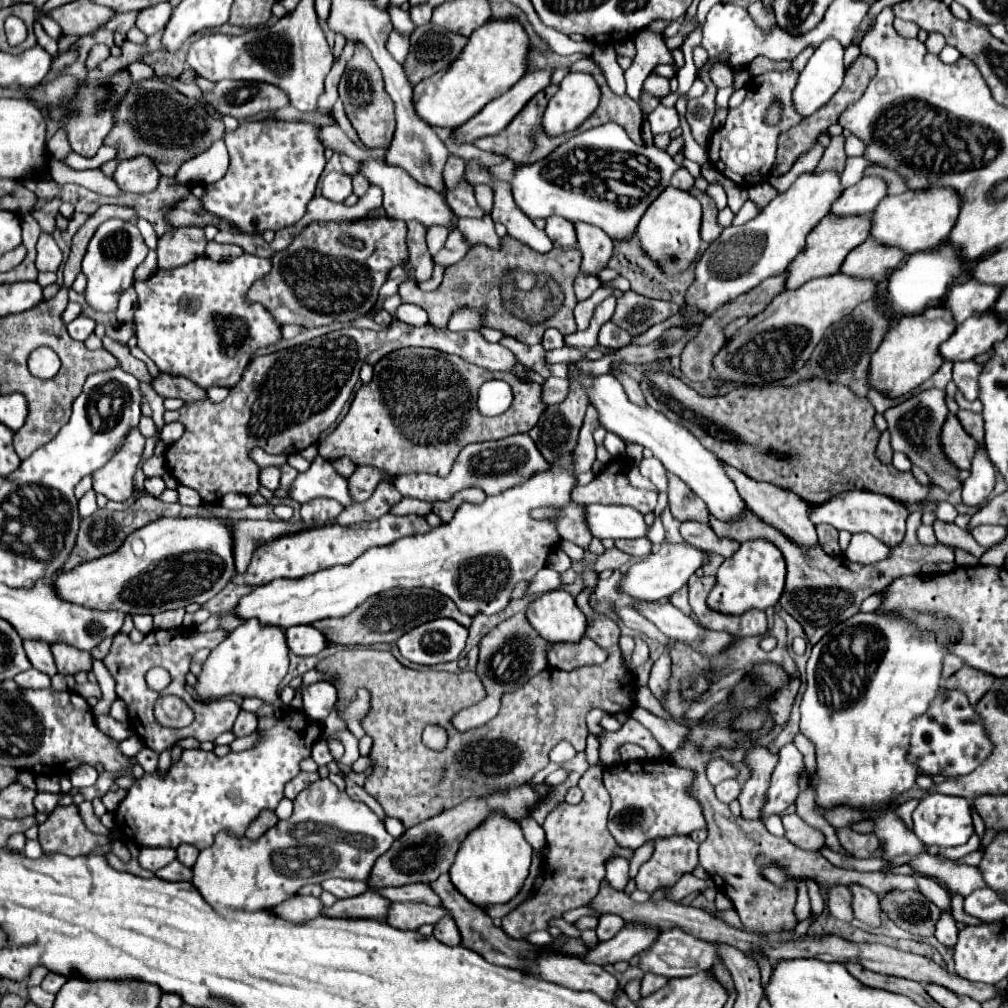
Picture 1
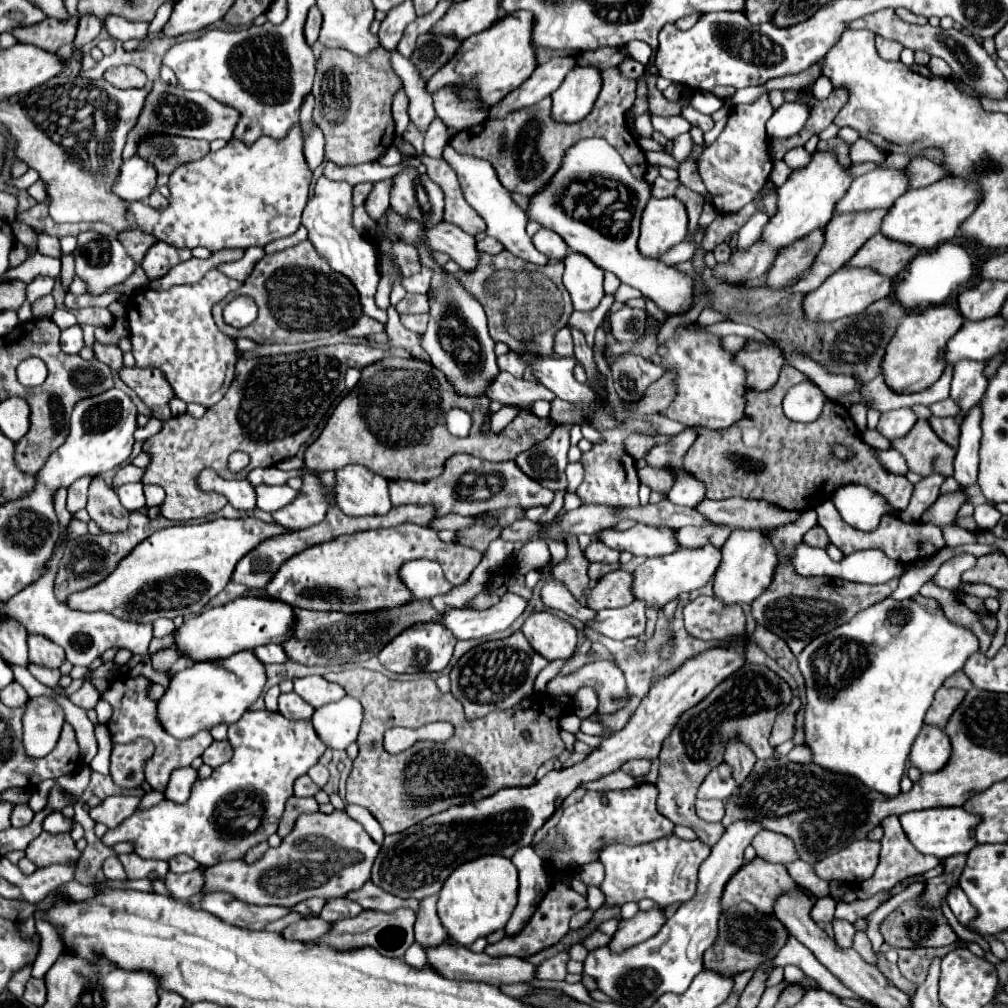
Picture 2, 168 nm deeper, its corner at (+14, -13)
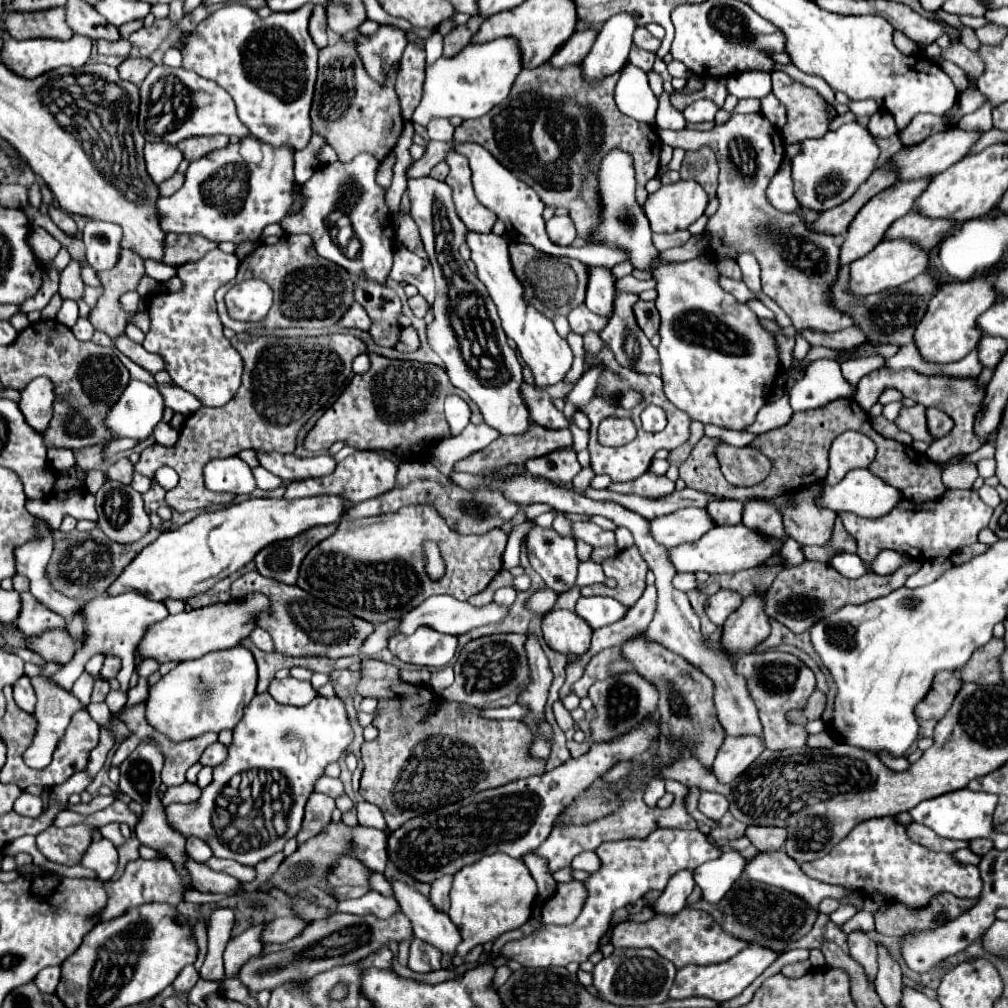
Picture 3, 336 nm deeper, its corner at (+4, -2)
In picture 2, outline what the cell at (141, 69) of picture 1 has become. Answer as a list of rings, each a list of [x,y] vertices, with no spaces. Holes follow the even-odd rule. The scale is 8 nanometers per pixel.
[[[84,16],[78,24],[78,34],[74,40],[74,56],[82,56],[82,46],[90,44],[102,32],[102,22],[96,16]]]

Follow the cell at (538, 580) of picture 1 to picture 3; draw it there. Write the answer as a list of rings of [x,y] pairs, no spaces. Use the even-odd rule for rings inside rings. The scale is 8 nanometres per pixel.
[[[434,595],[430,599],[426,599],[424,603],[420,603],[416,609],[412,609],[410,613],[406,613],[400,621],[400,625],[394,629],[392,637],[394,635],[412,635],[420,625],[424,627],[430,627],[438,633],[448,633],[448,635],[462,635],[462,633],[468,633],[470,629],[474,627],[480,627],[480,625],[486,625],[486,623],[496,623],[500,621],[504,615],[508,613],[508,607],[500,607],[496,603],[490,603],[486,607],[472,607],[470,603],[466,601],[458,601],[458,599],[452,599],[450,595]]]

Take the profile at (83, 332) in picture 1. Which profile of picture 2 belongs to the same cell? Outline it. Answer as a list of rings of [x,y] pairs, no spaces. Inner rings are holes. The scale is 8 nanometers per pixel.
[[[76,324],[76,326],[70,326],[66,330],[62,330],[62,336],[60,336],[60,346],[66,354],[78,354],[80,348],[84,346],[84,340],[82,340],[82,328]]]

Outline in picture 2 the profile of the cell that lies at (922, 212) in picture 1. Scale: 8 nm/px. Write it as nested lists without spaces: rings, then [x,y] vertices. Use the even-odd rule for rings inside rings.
[[[942,178],[926,188],[908,190],[902,194],[884,216],[880,232],[894,242],[916,246],[918,250],[934,250],[936,246],[952,240],[958,234],[958,226],[972,214],[980,202],[980,190],[976,184],[960,178]]]

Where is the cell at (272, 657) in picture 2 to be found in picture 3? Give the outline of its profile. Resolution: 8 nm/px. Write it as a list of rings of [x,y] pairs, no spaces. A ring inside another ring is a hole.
[[[256,627],[256,631],[250,633],[250,641],[258,649],[262,649],[262,651],[272,651],[272,639],[270,639],[270,635],[266,631],[262,631],[260,627]]]

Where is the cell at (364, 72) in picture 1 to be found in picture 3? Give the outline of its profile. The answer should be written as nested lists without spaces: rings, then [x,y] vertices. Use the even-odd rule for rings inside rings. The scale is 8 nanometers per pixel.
[[[338,41],[332,47],[320,49],[318,79],[310,109],[312,133],[320,135],[338,153],[340,161],[350,161],[360,153],[372,153],[378,161],[382,161],[394,149],[404,129],[394,81],[396,69],[388,75],[384,85],[374,83],[362,67],[362,61],[354,49],[354,41]]]

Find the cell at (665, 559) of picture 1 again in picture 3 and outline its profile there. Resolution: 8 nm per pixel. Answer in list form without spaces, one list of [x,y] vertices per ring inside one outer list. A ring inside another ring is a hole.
[[[738,523],[738,525],[718,525],[718,527],[710,529],[700,541],[684,543],[684,545],[678,545],[678,547],[670,549],[670,559],[676,567],[676,571],[690,571],[690,573],[706,571],[710,575],[714,575],[714,573],[736,573],[736,571],[750,569],[750,567],[756,567],[756,565],[764,563],[770,555],[780,551],[780,547],[782,547],[780,539],[762,537],[758,531],[748,529],[742,523]]]

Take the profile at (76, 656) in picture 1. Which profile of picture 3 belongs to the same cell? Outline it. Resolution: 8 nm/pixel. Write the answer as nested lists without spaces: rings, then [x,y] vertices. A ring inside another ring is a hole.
[[[30,591],[20,593],[20,615],[16,619],[16,625],[26,633],[28,637],[40,635],[52,627],[66,627],[64,617],[50,611],[46,605],[42,605]]]

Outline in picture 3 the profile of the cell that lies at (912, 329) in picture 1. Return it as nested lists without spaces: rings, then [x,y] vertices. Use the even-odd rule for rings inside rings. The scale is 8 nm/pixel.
[[[980,275],[980,277],[974,277],[970,281],[954,281],[954,283],[946,283],[942,285],[936,295],[930,299],[928,303],[928,311],[924,315],[924,319],[918,323],[916,327],[916,345],[922,353],[922,357],[926,361],[932,361],[932,363],[952,363],[952,361],[958,361],[962,357],[966,357],[972,349],[976,349],[980,337],[982,337],[982,331],[976,323],[976,317],[980,317],[990,305],[994,305],[998,299],[998,291],[994,291],[994,283],[988,281],[986,275]]]

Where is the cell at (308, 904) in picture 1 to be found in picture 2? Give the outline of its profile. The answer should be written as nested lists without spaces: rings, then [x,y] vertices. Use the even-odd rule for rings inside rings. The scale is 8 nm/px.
[[[222,892],[206,894],[202,898],[200,908],[244,930],[264,930],[266,924],[284,918],[286,914],[292,912],[286,906],[246,906],[244,902],[238,902],[230,894],[222,894]]]

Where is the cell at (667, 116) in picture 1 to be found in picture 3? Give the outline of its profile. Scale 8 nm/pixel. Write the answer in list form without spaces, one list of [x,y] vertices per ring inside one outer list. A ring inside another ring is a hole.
[[[700,99],[692,103],[690,107],[684,109],[684,117],[690,123],[700,123],[700,121],[714,121],[714,115],[718,111],[718,105],[712,99]]]

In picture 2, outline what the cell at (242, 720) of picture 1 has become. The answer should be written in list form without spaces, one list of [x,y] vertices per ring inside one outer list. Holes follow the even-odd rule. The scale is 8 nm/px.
[[[220,740],[220,742],[212,742],[206,752],[202,754],[202,760],[204,764],[212,766],[212,768],[218,768],[220,764],[228,762],[232,758],[232,744],[228,740]]]

